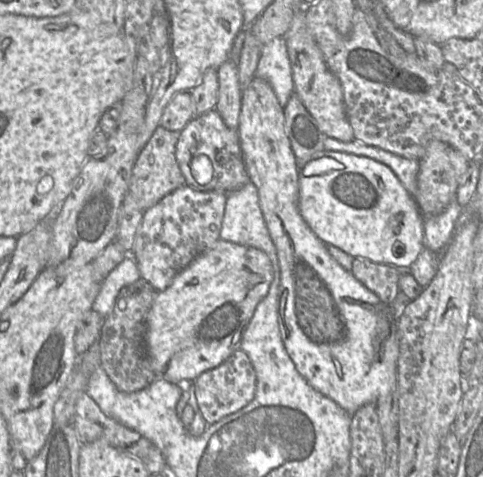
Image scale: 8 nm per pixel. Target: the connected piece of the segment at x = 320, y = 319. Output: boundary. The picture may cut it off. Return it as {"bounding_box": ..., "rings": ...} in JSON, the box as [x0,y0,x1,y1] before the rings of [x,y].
{"bounding_box":[238,77,399,415],"rings":[[[254,77],[251,83],[242,90],[241,109],[239,115],[238,134],[243,159],[251,182],[259,194],[260,208],[270,236],[277,250],[280,265],[280,302],[278,310],[278,324],[284,347],[289,357],[303,378],[318,392],[335,401],[341,408],[353,415],[360,407],[376,403],[379,397],[387,395],[397,384],[397,363],[399,358],[399,330],[396,314],[391,305],[384,303],[375,293],[359,282],[351,272],[345,270],[328,252],[327,244],[321,241],[303,219],[299,207],[299,174],[296,158],[285,131],[284,111],[268,82]]]}

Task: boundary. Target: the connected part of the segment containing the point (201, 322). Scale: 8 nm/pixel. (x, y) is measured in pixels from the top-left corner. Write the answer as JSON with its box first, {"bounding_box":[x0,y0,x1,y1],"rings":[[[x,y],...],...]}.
{"bounding_box":[145,239,273,384],"rings":[[[219,239],[178,273],[163,291],[157,291],[147,317],[145,348],[157,378],[179,384],[193,383],[200,374],[227,360],[240,348],[244,331],[273,281],[273,267],[267,254],[255,247]]]}

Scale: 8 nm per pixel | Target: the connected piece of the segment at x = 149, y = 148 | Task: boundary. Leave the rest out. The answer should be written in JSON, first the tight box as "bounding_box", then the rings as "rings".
{"bounding_box":[129,125,186,211],"rings":[[[159,125],[144,148],[138,153],[132,170],[129,191],[143,211],[157,204],[177,188],[186,185],[186,180],[176,160],[176,144],[180,132],[170,131]]]}

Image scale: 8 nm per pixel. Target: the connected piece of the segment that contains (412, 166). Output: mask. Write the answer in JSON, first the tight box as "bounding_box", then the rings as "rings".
{"bounding_box":[324,137,419,198],"rings":[[[326,137],[324,140],[325,150],[338,151],[357,156],[374,159],[388,166],[398,177],[407,192],[414,198],[417,192],[417,175],[419,172],[419,160],[405,158],[381,148],[367,145],[356,139],[343,142]]]}

